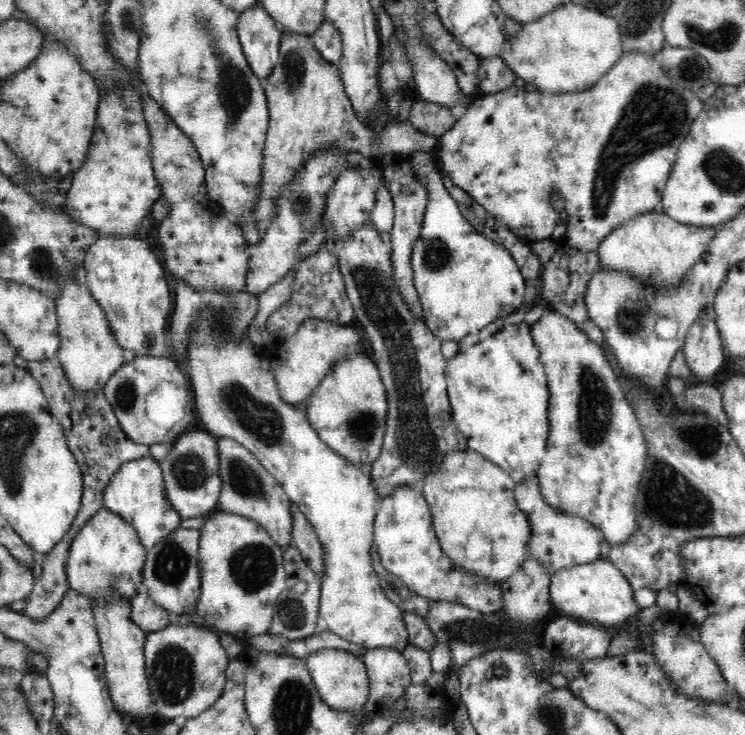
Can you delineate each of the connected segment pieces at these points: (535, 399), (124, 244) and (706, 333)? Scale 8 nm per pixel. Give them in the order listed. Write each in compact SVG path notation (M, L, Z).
M522 321L518 324L508 324L463 352L459 351L454 358L447 359L445 374L453 420L467 439L467 449L478 452L488 461L504 469L516 485L521 483L522 479L536 475L546 454L550 436L550 391L540 351L531 335L531 325Z
M144 235L109 236L108 241L98 239L86 251L83 278L90 294L99 302L114 340L133 356L166 354L166 329L172 314L170 288L163 264L158 261L154 248L142 241Z
M707 304L694 320L683 344L683 354L692 375L706 384L724 364L726 350L718 325L714 322L714 305Z

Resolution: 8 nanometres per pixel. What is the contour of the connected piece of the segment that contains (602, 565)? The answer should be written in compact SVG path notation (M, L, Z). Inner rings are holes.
M596 560L590 564L578 564L562 568L551 576L549 586L551 604L559 615L574 617L581 622L592 623L614 633L623 623L632 622L641 612L633 597L633 588L626 577L610 560Z

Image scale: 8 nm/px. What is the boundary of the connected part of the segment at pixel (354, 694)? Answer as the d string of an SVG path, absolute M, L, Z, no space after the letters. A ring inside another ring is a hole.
M326 648L312 654L306 660L306 666L320 696L328 706L333 710L361 713L370 692L368 673L361 656L339 649Z

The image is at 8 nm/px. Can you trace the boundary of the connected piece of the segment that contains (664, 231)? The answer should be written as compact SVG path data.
M657 209L646 212L646 214L640 214L640 216L634 216L632 220L626 220L622 226L614 228L614 231L602 240L596 253L599 256L601 268L613 268L616 272L629 272L635 280L639 280L639 282L643 282L650 287L678 286L688 276L690 268L700 260L702 252L706 250L706 246L710 244L710 240L714 238L716 230L719 229L720 225L716 227L695 227L682 224L672 220L665 212Z

